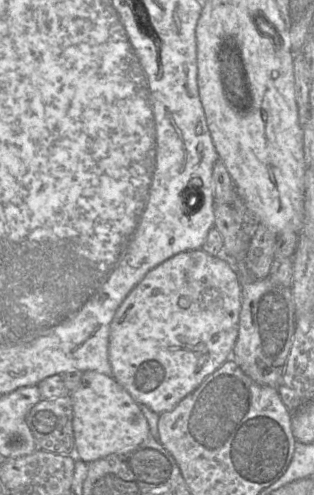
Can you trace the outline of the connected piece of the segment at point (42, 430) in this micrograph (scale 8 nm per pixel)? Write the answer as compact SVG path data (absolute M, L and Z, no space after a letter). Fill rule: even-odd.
M64 395L42 399L26 416L38 449L69 456L76 447L73 430L73 401Z

